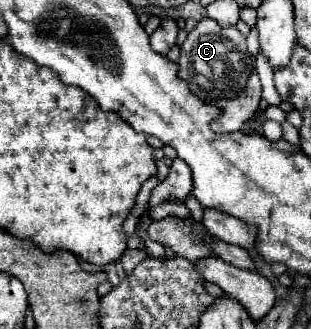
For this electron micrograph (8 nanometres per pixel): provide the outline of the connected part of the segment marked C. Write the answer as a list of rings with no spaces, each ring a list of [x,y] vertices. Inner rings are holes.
[[[204,18],[188,32],[186,42],[180,48],[180,78],[190,84],[190,90],[208,104],[222,108],[222,116],[212,122],[214,132],[236,132],[248,122],[260,104],[260,80],[256,74],[254,58],[246,48],[246,38],[236,26],[222,28],[216,20]],[[230,76],[230,78],[222,78]]]

